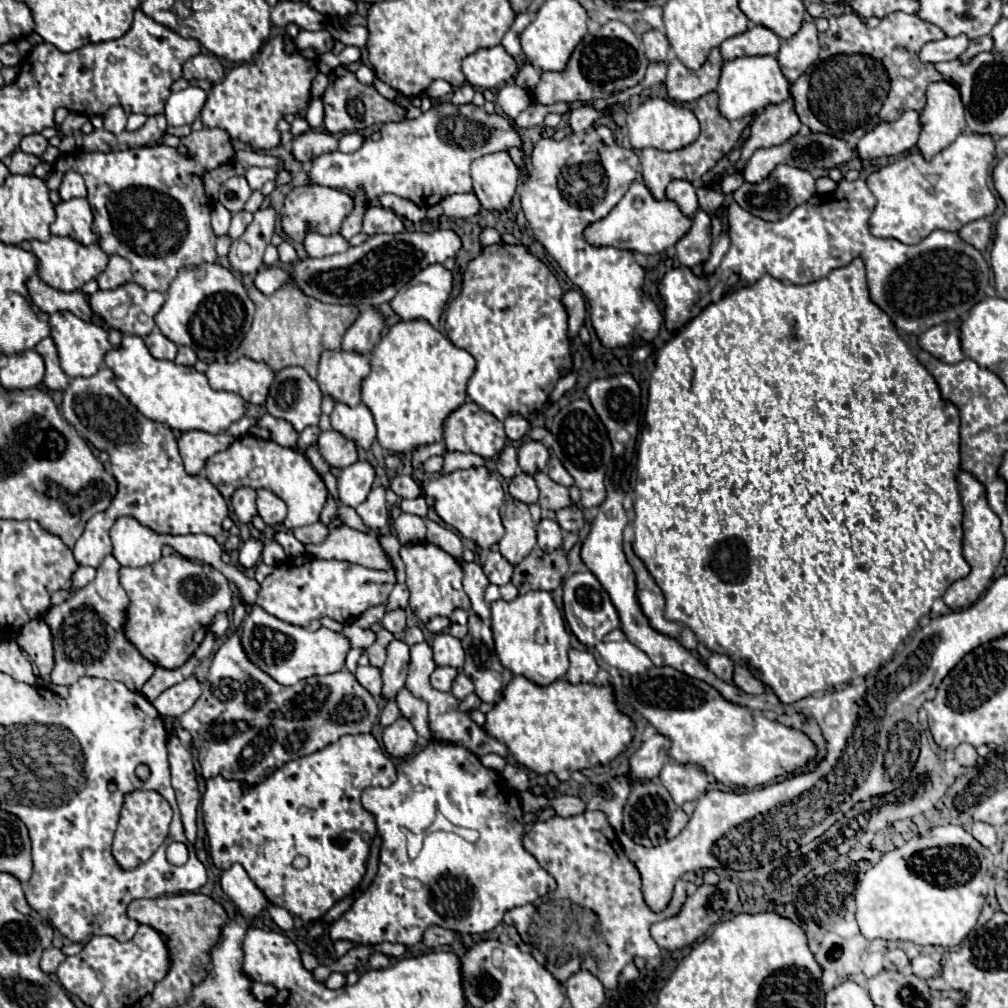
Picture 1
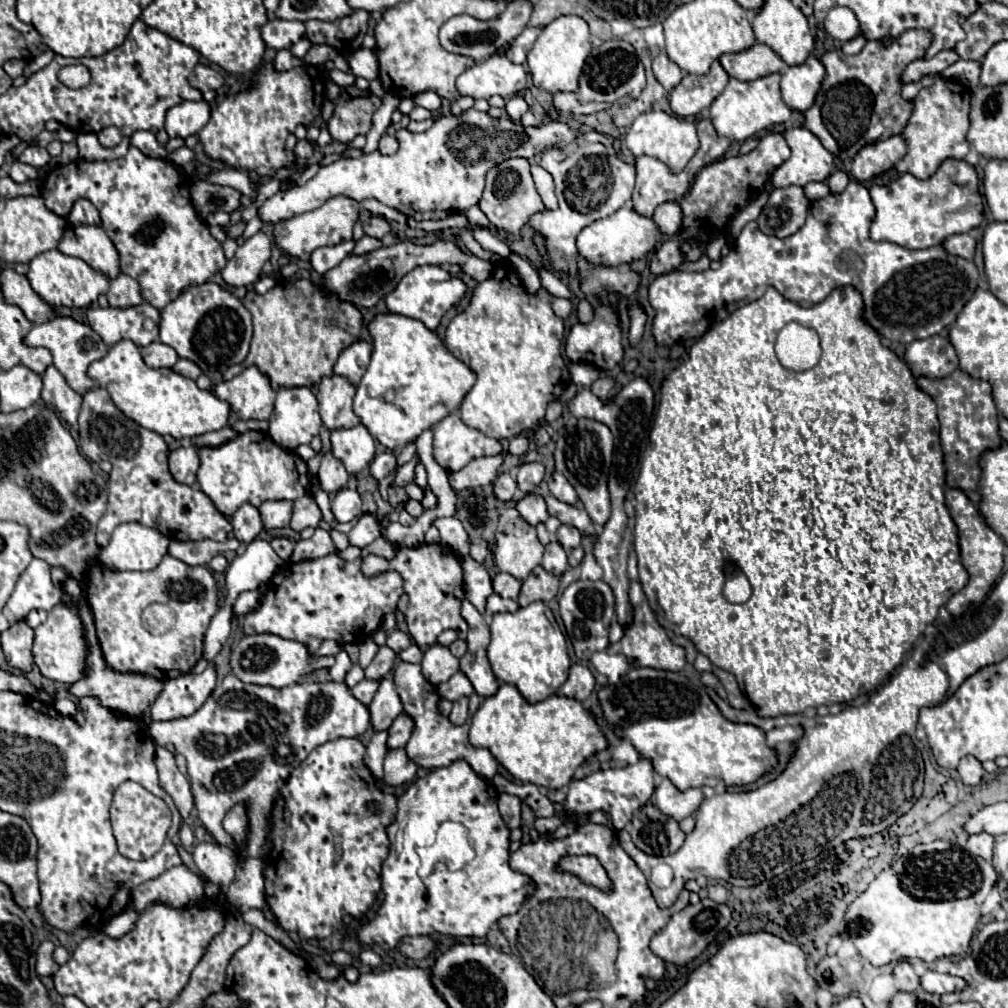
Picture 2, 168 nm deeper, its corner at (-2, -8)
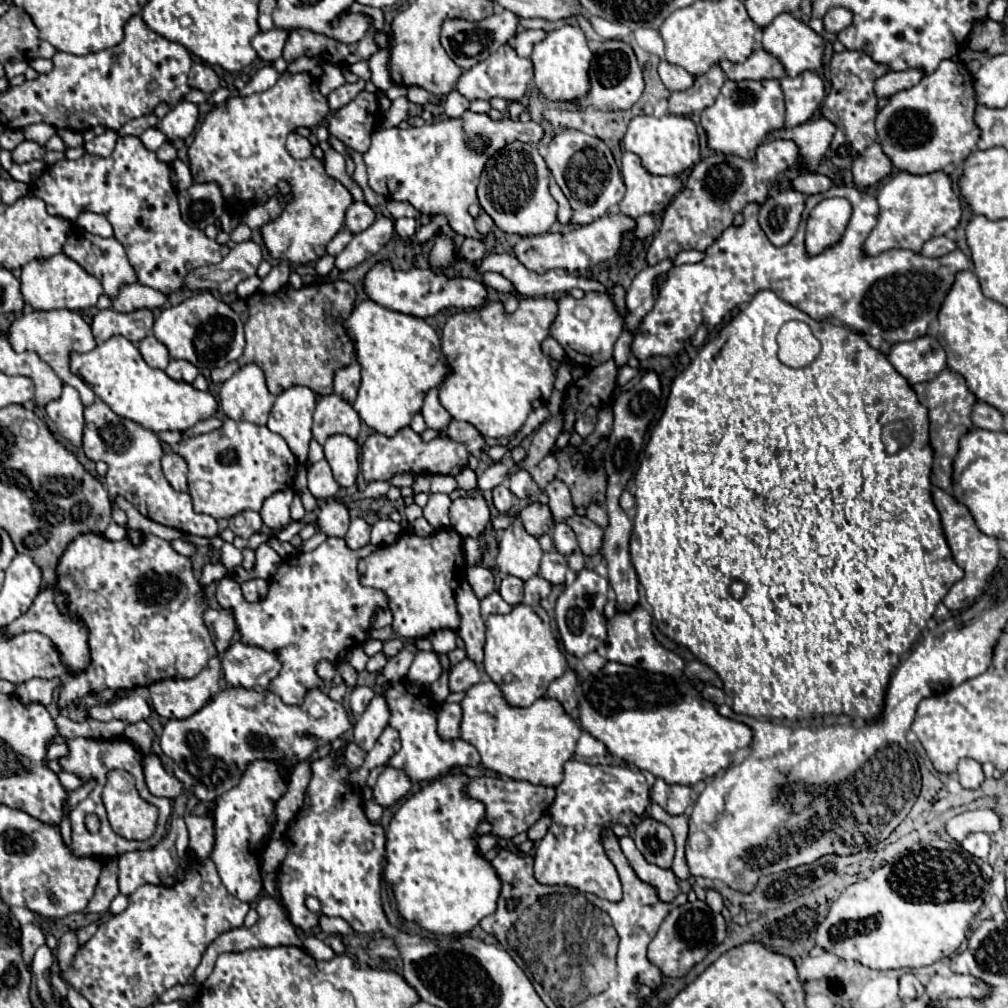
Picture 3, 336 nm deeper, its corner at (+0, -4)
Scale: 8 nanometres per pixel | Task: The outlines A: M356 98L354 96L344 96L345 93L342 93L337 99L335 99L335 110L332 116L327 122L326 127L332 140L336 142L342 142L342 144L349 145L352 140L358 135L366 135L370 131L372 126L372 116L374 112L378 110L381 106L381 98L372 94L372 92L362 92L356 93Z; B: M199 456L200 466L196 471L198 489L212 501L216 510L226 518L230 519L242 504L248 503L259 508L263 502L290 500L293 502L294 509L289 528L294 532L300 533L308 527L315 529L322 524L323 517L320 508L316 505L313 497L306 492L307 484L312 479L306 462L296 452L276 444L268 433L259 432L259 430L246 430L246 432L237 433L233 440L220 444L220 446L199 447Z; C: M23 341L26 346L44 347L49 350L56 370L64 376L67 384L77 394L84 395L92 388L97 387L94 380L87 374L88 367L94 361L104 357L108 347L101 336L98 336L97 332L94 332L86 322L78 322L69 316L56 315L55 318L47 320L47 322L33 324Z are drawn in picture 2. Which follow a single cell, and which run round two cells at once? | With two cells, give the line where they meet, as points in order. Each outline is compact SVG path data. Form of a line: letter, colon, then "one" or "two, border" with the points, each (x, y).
A: one
B: one
C: one

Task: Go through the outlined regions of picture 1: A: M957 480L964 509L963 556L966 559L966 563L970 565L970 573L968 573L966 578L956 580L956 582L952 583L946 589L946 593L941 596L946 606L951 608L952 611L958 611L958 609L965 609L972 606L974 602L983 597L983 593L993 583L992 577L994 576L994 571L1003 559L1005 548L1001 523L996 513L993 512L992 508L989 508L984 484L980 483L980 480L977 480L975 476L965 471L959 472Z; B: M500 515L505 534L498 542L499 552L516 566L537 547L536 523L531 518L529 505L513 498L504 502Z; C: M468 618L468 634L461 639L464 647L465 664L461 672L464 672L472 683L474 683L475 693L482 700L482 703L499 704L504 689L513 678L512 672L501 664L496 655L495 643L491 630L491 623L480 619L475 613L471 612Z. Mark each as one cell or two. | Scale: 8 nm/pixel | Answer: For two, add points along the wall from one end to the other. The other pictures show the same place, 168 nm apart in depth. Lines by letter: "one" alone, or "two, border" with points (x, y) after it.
A: one
B: one
C: one

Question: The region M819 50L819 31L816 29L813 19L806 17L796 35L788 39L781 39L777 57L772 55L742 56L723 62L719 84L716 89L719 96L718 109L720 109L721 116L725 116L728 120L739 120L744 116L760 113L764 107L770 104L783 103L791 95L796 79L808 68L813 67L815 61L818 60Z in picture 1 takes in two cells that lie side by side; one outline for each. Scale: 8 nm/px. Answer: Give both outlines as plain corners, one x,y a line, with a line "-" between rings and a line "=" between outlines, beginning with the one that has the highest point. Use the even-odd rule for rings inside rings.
806,17
796,35
781,39
777,59
782,74
794,84
799,76
813,67
818,60
819,50
819,31
813,19
=
772,55
742,56
723,62
716,93
719,96
718,109
728,120
739,120
747,115
757,114
770,104
783,103
793,90
793,84
782,74
777,57

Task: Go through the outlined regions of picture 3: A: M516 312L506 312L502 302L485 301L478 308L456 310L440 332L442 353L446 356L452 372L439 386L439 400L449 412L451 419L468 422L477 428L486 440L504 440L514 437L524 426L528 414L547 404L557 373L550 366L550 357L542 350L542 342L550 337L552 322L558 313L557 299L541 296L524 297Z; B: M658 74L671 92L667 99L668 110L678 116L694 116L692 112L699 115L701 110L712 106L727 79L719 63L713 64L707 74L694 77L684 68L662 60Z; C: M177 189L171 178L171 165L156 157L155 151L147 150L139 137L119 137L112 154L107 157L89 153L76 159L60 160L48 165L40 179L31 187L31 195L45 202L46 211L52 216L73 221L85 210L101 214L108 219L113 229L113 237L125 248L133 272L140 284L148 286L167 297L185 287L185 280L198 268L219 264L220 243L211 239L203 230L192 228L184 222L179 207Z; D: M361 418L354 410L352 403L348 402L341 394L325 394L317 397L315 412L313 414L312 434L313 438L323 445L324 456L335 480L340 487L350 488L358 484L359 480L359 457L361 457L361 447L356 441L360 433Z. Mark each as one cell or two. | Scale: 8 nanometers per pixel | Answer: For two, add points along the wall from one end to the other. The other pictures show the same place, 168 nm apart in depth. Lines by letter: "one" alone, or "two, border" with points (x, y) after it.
A: one
B: two, border (694, 77), (688, 87), (671, 92)
C: one
D: two, border (355, 439), (346, 433), (334, 433), (323, 445)

